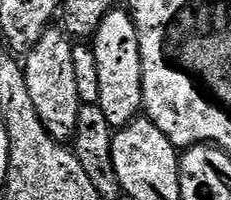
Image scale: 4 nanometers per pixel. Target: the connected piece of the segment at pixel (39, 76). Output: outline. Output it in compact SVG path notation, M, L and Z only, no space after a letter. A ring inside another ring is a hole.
M51 26L46 29L46 33L42 35L40 42L36 42L36 46L31 52L25 53L24 56L28 90L32 94L32 102L36 105L36 112L40 114L44 126L52 134L54 140L63 142L73 141L74 135L76 134L78 115L83 106L80 94L76 90L76 66L72 62L73 49L74 44L72 43L71 37L61 27Z

